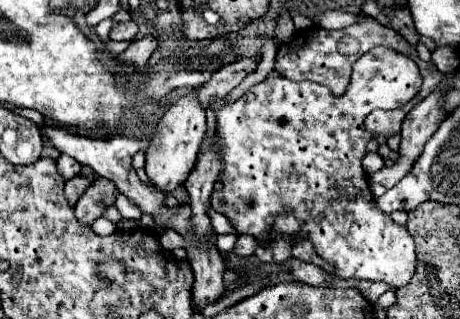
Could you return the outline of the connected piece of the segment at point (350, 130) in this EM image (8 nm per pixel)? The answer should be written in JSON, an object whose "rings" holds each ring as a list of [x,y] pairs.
{"rings":[[[373,48],[367,54],[363,54],[363,58],[359,58],[353,65],[351,84],[349,84],[349,88],[347,88],[347,92],[343,96],[333,96],[331,90],[327,86],[321,86],[321,84],[293,82],[293,80],[289,80],[285,76],[277,76],[277,78],[267,76],[263,82],[249,88],[249,92],[247,92],[249,96],[241,96],[235,102],[223,102],[223,98],[213,98],[209,108],[217,116],[217,138],[221,140],[219,156],[221,156],[221,162],[223,162],[223,170],[219,174],[219,182],[223,184],[223,190],[213,191],[211,195],[213,210],[217,210],[225,218],[229,218],[229,222],[237,228],[239,234],[251,234],[253,238],[257,238],[259,242],[265,242],[265,244],[273,244],[281,236],[293,238],[293,242],[299,240],[299,238],[309,238],[313,242],[313,246],[315,246],[315,252],[325,262],[333,264],[335,274],[339,278],[345,278],[345,280],[349,280],[349,278],[383,280],[395,290],[403,288],[411,280],[411,276],[415,272],[415,246],[413,246],[413,238],[411,238],[411,234],[407,232],[405,226],[395,224],[389,214],[385,214],[385,212],[381,212],[381,210],[377,210],[373,206],[373,194],[369,190],[367,174],[361,168],[361,160],[365,156],[365,146],[371,140],[371,134],[363,130],[363,120],[375,108],[399,108],[399,102],[409,102],[419,92],[419,88],[421,88],[421,74],[419,74],[417,64],[411,58],[407,58],[407,56],[403,56],[403,54],[395,52],[395,50],[389,50],[389,48]]]}

